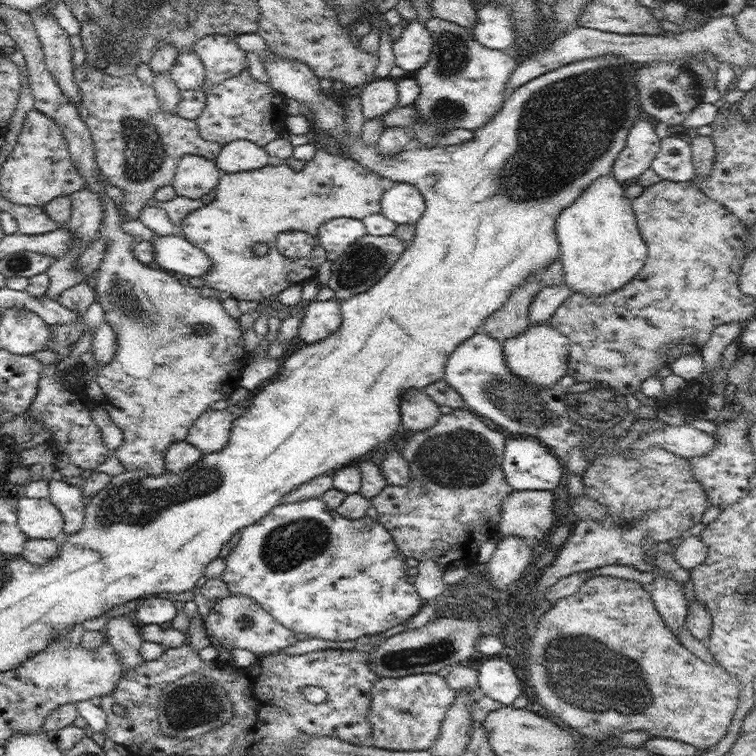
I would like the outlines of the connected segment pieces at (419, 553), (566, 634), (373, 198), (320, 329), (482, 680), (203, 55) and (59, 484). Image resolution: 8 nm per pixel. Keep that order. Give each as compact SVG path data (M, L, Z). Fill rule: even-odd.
M462 408L443 414L434 426L416 432L407 440L401 455L409 467L410 484L388 484L370 501L371 506L378 512L377 520L390 531L394 542L406 558L431 558L440 564L444 571L476 563L479 545L497 535L502 502L510 496L510 492L515 491L506 484L502 472L508 437L474 412Z
M594 576L586 581L574 594L558 599L538 619L537 626L530 635L530 639L528 639L528 653L527 678L536 694L538 694L537 700L539 703L545 706L549 713L554 714L556 721L559 721L580 737L585 735L599 741L606 738L608 734L621 735L629 730L644 730L652 737L681 740L692 744L699 750L706 750L712 748L712 746L716 747L716 744L728 734L728 729L732 726L734 713L736 713L740 693L743 689L740 679L731 675L720 663L706 663L688 651L680 643L679 637L668 628L667 622L658 612L652 600L651 591L647 591L638 582L625 580L624 578Z
M323 149L315 152L314 158L306 163L302 171L296 171L289 165L266 165L251 171L222 173L217 185L216 198L202 208L190 212L183 220L180 230L183 236L194 246L201 248L211 258L213 267L202 276L206 285L221 293L229 292L237 300L252 300L260 303L269 301L291 284L305 283L314 279L319 266L327 261L326 251L318 244L312 254L306 258L288 258L277 249L278 234L288 230L300 230L317 238L318 228L332 218L350 217L362 220L367 216L381 212L383 186L378 173L357 163L350 156L336 156ZM264 242L268 251L264 256L254 253L254 244Z
M336 299L316 301L303 304L305 309L301 316L301 323L298 329L298 336L308 345L324 340L327 336L333 335L339 329L342 322L341 303Z
M498 656L485 657L477 671L479 688L491 699L512 705L522 695L522 683L514 667Z
M209 35L197 40L194 51L205 68L206 89L212 89L214 84L220 84L249 68L247 52L228 35Z
M48 479L49 500L54 504L64 517L63 531L56 537L56 542L61 542L65 536L81 530L85 521L84 496L81 486L66 484L62 480Z

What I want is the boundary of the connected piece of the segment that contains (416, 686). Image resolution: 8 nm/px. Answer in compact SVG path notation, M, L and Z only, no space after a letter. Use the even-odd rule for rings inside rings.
M437 673L430 674L414 674L404 676L402 678L388 678L388 677L378 677L378 680L373 684L371 688L371 703L370 703L370 724L372 725L371 732L371 740L373 742L372 745L381 749L388 749L393 751L421 751L424 749L430 749L430 746L434 743L437 736L440 732L441 722L446 718L446 712L451 710L451 706L455 704L455 700L457 697L457 691L453 688L450 688L447 685L445 677L438 675Z

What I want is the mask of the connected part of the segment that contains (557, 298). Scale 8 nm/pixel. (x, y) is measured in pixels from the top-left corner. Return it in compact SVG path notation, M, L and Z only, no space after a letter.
M563 282L558 286L542 286L532 299L529 319L532 323L543 324L550 320L556 309L570 296L571 290Z

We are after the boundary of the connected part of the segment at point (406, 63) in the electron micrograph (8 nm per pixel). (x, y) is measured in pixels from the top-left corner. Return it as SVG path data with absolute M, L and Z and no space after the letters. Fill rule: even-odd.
M409 21L400 38L393 41L395 65L400 66L406 75L413 75L429 61L433 48L432 36L426 24Z

